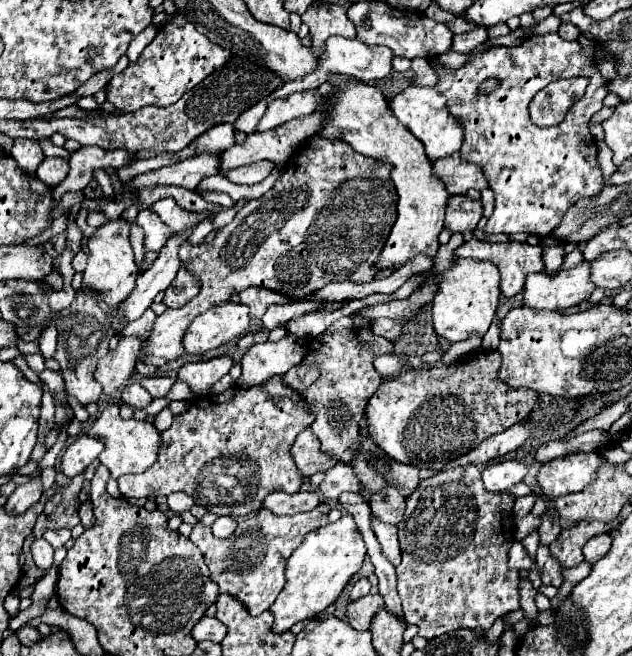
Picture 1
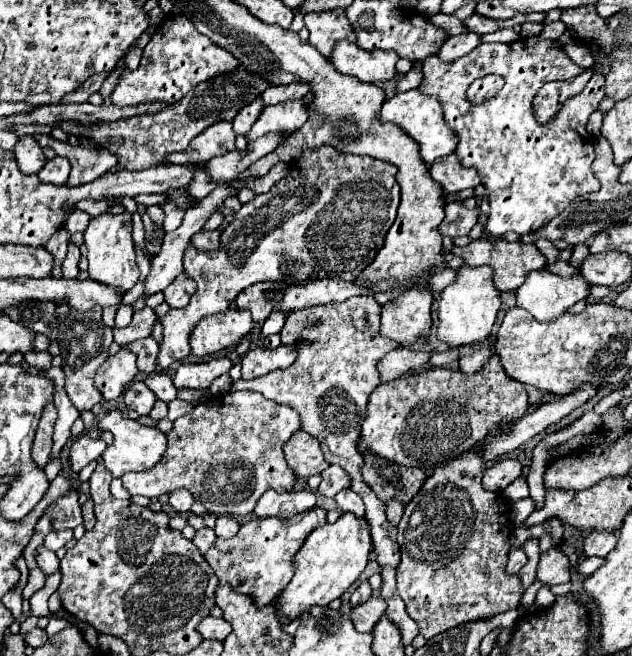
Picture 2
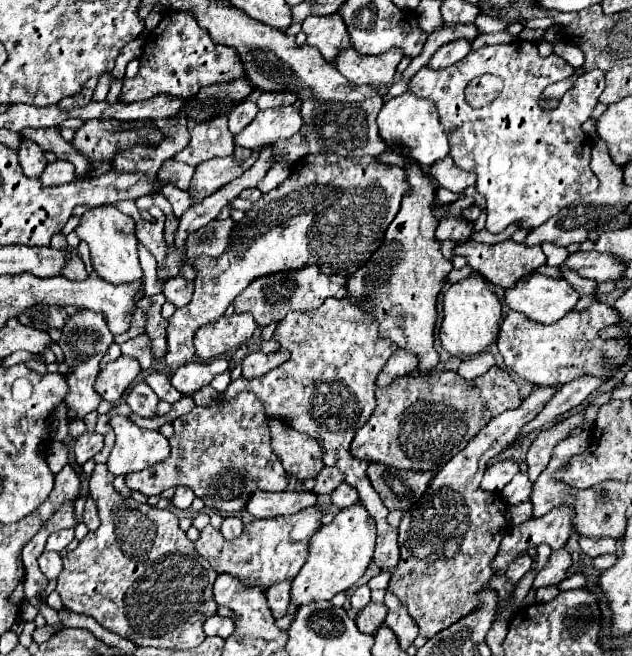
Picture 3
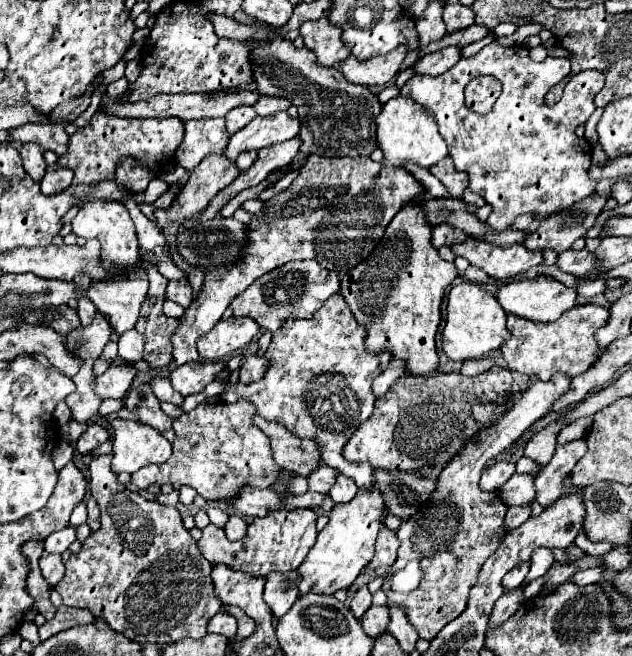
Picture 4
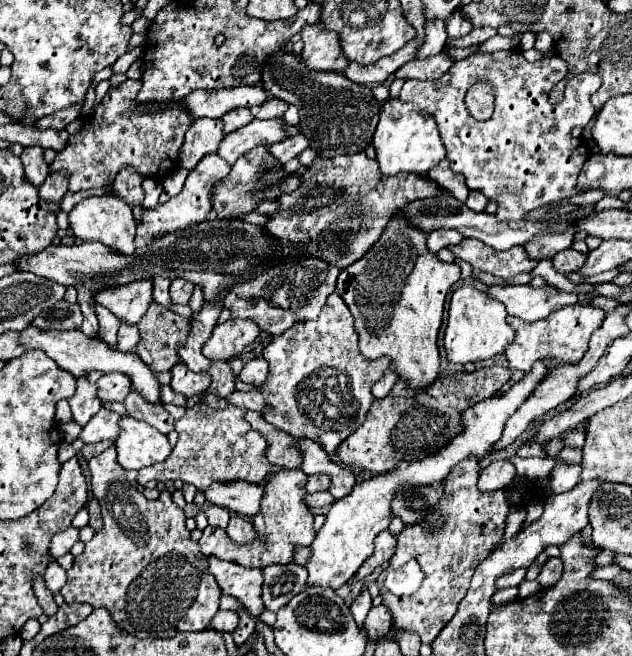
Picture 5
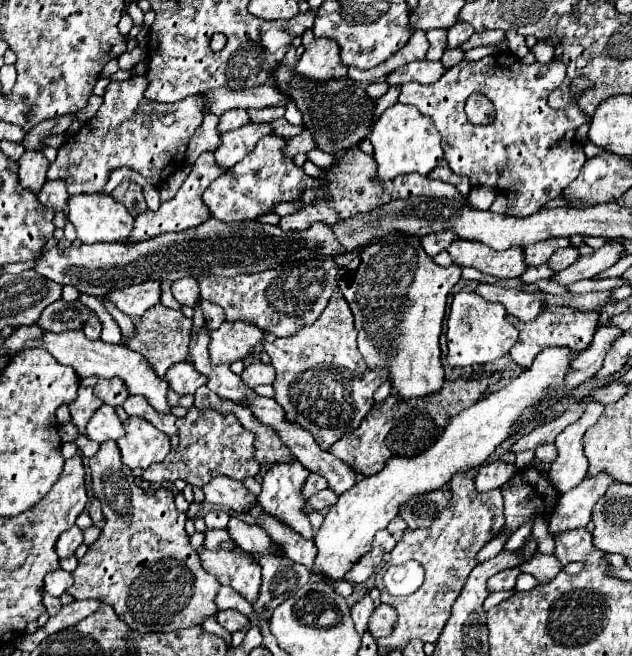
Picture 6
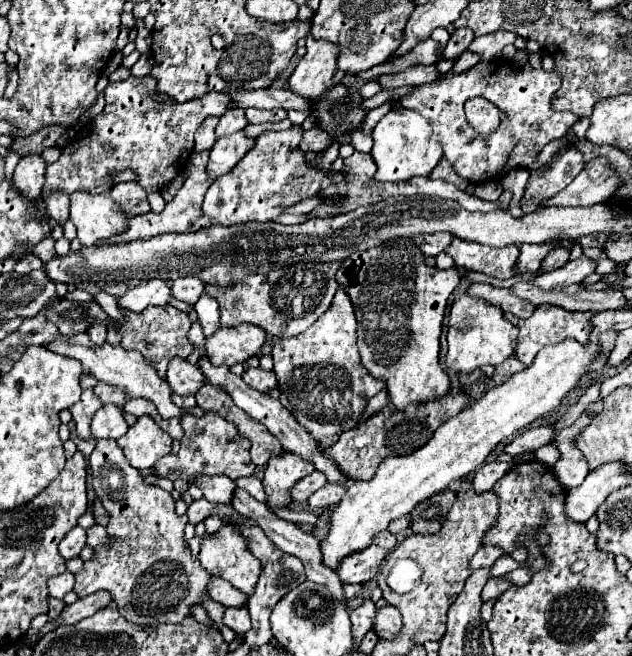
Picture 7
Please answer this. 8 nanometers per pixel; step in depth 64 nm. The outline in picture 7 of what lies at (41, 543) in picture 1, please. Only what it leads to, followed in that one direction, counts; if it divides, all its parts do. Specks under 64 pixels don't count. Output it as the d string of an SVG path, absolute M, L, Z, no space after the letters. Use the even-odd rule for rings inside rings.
M72 572L58 574L58 576L50 578L50 582L48 582L48 592L52 598L64 598L64 594L68 594L72 588L74 588L74 574Z

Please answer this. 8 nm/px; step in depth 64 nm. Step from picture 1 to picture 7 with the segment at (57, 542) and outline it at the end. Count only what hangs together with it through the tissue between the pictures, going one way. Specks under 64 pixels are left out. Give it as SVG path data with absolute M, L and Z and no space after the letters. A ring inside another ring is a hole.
M74 526L62 540L62 544L58 546L60 554L70 560L70 558L78 558L82 548L86 546L86 530L80 528L80 526Z

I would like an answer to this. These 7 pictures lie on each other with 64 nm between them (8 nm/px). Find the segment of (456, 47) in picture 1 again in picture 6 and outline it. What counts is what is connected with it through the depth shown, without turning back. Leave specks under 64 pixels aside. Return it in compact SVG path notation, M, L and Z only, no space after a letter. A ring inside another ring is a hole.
M422 60L422 62L410 62L398 70L394 70L392 74L386 76L386 84L388 86L402 86L404 82L420 82L420 84L432 84L436 82L442 74L444 74L444 66L440 62L430 62L430 60Z

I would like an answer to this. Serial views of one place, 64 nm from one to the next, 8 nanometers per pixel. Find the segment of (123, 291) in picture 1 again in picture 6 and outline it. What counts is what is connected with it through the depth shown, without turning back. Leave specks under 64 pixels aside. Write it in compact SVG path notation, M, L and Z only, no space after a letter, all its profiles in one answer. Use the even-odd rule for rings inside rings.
M74 194L68 200L68 218L76 226L78 240L94 242L126 242L134 218L108 194Z

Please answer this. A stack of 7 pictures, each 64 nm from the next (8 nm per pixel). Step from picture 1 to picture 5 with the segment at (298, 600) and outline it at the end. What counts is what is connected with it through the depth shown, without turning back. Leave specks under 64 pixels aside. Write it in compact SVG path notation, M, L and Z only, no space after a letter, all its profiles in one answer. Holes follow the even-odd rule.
M536 360L532 370L522 380L518 380L510 390L506 390L504 394L486 398L470 406L468 410L464 410L462 430L452 440L448 440L448 444L442 446L438 452L416 462L402 460L396 464L396 468L358 482L348 496L336 500L328 512L324 526L316 532L316 538L310 544L312 556L310 556L310 562L306 562L308 584L330 586L334 590L346 584L354 576L354 572L360 568L360 564L374 552L376 534L388 528L390 518L394 516L390 510L394 494L408 488L420 488L420 486L432 486L436 482L444 482L446 476L452 472L452 468L470 456L478 460L486 458L492 452L492 446L500 440L506 420L530 398L530 394L550 374L550 370L552 368L546 364L546 360Z

